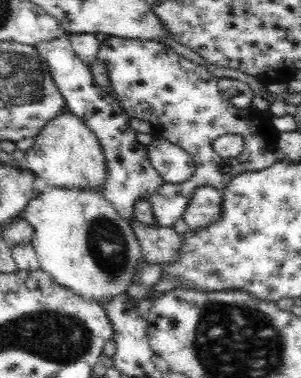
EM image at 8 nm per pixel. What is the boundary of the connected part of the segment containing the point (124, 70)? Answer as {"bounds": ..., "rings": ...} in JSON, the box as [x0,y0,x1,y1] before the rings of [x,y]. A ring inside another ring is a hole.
{"bounds":[97,36,277,227],"rings":[[[117,36],[110,37],[105,43],[100,44],[97,62],[108,68],[110,84],[114,87],[115,97],[123,111],[130,119],[144,120],[154,126],[154,132],[161,138],[171,139],[180,146],[191,158],[195,165],[192,177],[179,184],[165,183],[159,191],[149,197],[149,202],[154,217],[154,224],[158,227],[172,227],[178,218],[182,217],[187,208],[188,200],[196,188],[209,185],[222,191],[229,180],[244,172],[260,172],[272,167],[277,162],[274,152],[277,150],[277,132],[273,129],[272,116],[265,116],[254,107],[236,108],[224,100],[217,82],[218,77],[204,65],[199,65],[176,53],[172,47],[151,40],[123,39]],[[226,134],[240,134],[244,139],[244,150],[236,158],[221,158],[213,150],[213,142]],[[223,166],[231,166],[228,174],[220,173]]]}

